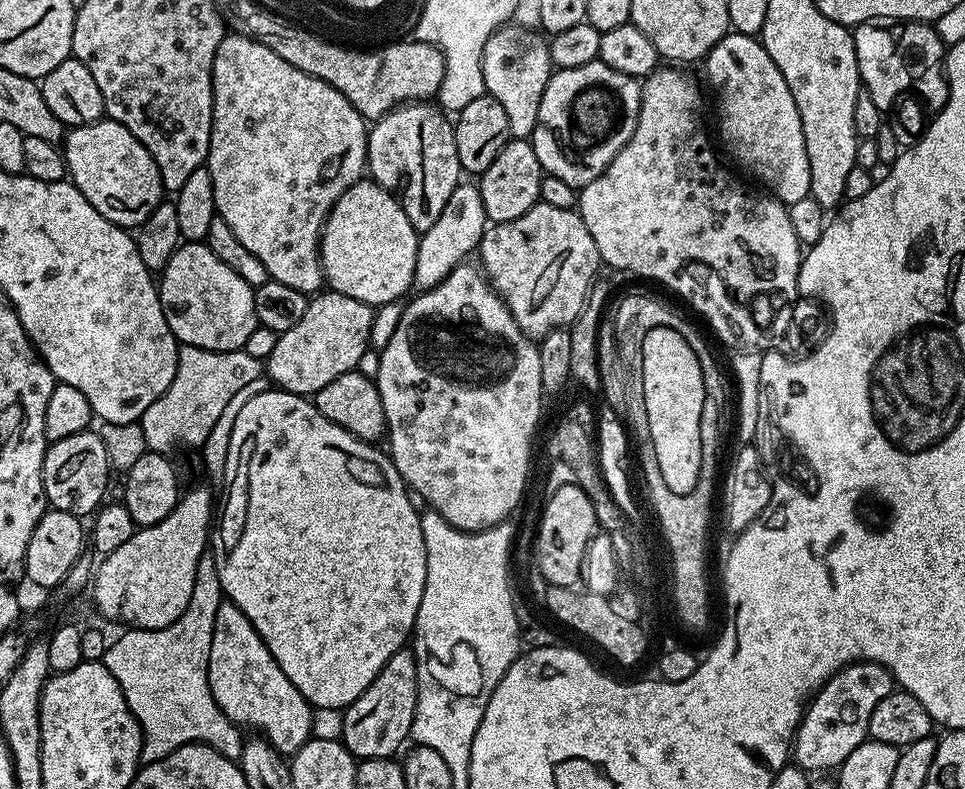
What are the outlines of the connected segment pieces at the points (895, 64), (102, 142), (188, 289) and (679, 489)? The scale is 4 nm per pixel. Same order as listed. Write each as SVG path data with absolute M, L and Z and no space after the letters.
M904 22L899 26L857 24L852 41L856 47L863 91L874 98L874 106L888 110L899 96L915 94L929 109L944 107L948 101L948 78L942 67L946 45L931 23Z
M102 119L96 120L93 124L78 124L67 129L66 135L62 141L62 151L64 154L64 166L67 175L70 177L70 183L110 222L114 222L119 228L135 230L154 214L154 210L165 199L166 189L162 178L160 177L160 168L154 162L150 150L126 130L116 120Z
M181 243L159 273L158 291L162 314L166 314L166 322L180 344L215 352L239 352L247 345L244 343L258 332L254 289L238 274L234 274L234 270L230 270L230 266L226 266L226 262L222 262L222 258L218 258L218 254L214 254L207 243Z
M660 327L657 332L648 335L642 346L642 390L646 404L646 418L649 420L650 442L654 450L654 458L658 460L658 470L662 470L662 482L674 490L674 494L690 494L702 470L702 438L700 423L702 422L702 406L706 399L704 379L700 369L700 357L697 349L686 342L677 330Z

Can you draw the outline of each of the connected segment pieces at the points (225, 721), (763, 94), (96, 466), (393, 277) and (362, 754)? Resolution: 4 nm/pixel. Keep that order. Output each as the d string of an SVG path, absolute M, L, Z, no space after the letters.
M205 554L204 564L198 564L200 570L196 573L196 585L192 591L186 610L176 621L165 628L134 628L124 630L116 641L107 645L102 663L108 667L110 674L118 682L134 718L144 731L144 745L140 758L144 764L152 764L161 760L187 744L208 744L214 750L221 752L228 760L239 761L242 747L241 729L221 710L214 700L208 681L207 662L210 658L211 635L214 633L216 605L216 580L208 580L204 576L204 568L212 568L211 555Z
M729 31L709 50L702 61L704 76L716 95L716 116L720 119L720 140L728 152L749 172L757 176L763 187L784 204L793 204L810 195L810 158L806 158L806 138L802 134L802 118L794 106L794 94L782 78L782 70L774 66L774 58L766 54L763 44L754 36Z
M89 430L53 440L44 451L44 496L55 511L69 512L81 518L91 517L105 503L108 472L106 446L99 431Z
M362 178L338 198L320 234L320 264L324 267L327 287L338 294L346 294L346 298L358 298L358 302L373 306L399 301L407 297L413 287L419 242L420 236L414 226L410 226L410 218L399 199L375 180Z
M405 646L394 653L386 666L382 666L378 678L370 682L368 689L353 704L343 709L343 744L360 760L395 757L405 747L404 739L407 741L411 737L417 702L416 654L411 647Z

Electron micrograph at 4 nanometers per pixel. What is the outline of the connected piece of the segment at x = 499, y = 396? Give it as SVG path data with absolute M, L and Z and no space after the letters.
M463 262L449 273L440 285L425 292L413 295L407 301L398 328L385 348L379 349L380 365L374 371L378 394L382 394L382 410L386 414L387 447L390 449L392 464L404 479L405 485L417 497L425 500L431 511L442 514L450 526L463 532L482 532L509 519L512 511L520 504L524 496L524 487L528 484L528 459L532 456L532 435L536 432L536 423L540 420L540 396L544 392L542 374L538 371L538 347L533 337L528 336L510 314L503 298L488 283L483 271L475 263Z

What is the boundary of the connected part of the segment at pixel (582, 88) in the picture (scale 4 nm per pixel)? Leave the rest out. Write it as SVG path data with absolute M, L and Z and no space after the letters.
M599 58L586 66L553 71L552 77L546 82L542 106L538 106L538 122L530 137L534 154L538 154L541 169L547 175L562 178L562 182L570 182L570 186L577 190L598 179L606 170L606 166L610 166L618 150L622 150L626 142L630 142L638 126L640 85L641 81L637 77L612 70Z

